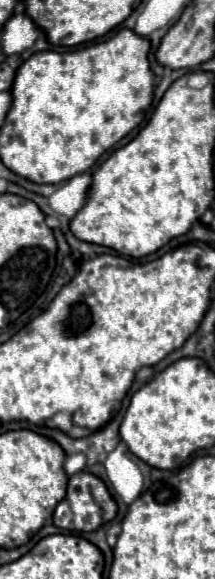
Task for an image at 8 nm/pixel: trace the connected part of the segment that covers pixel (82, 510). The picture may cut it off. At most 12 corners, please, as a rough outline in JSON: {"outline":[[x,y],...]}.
{"outline":[[88,471],[70,477],[54,509],[54,525],[96,531],[118,505]]}

